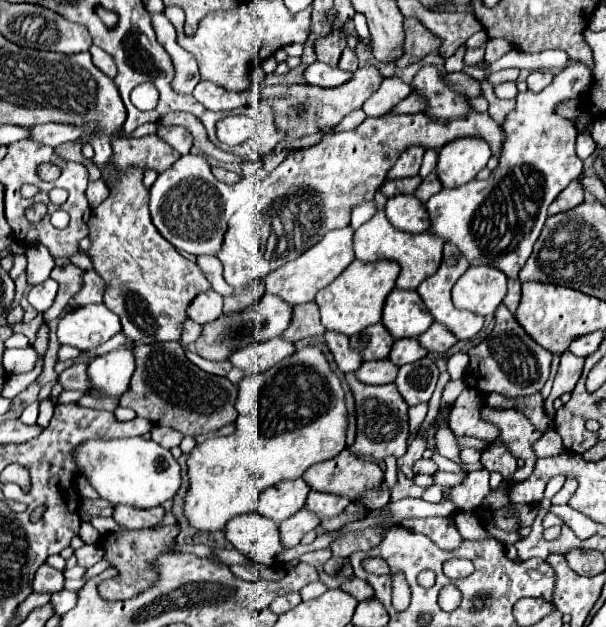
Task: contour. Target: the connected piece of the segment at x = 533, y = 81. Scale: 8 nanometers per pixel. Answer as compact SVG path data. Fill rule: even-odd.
M539 70L531 72L527 78L527 84L533 92L540 92L552 82L554 75L551 72L542 72Z

